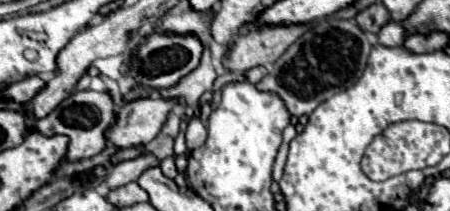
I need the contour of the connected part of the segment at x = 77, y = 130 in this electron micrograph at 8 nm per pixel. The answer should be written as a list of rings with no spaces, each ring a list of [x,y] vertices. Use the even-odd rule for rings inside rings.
[[[85,89],[85,91],[75,91],[65,101],[61,101],[55,111],[51,111],[47,117],[35,121],[35,129],[47,137],[51,137],[55,133],[67,135],[71,139],[67,159],[77,161],[77,159],[93,157],[105,149],[107,137],[103,137],[103,133],[107,133],[107,125],[111,125],[111,121],[115,121],[115,103],[113,103],[109,91]]]

